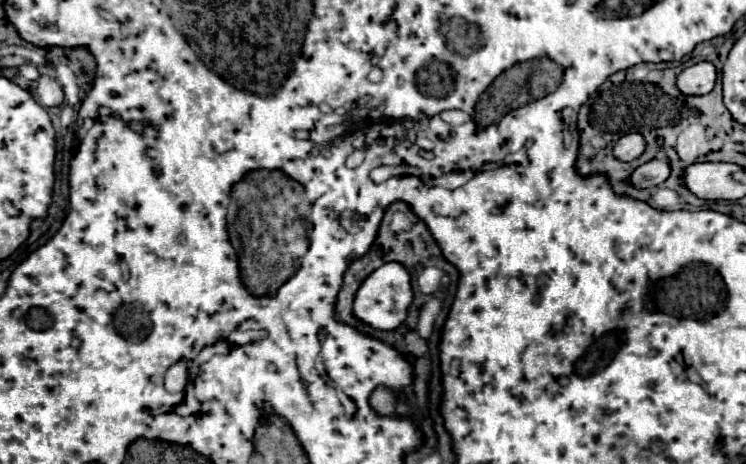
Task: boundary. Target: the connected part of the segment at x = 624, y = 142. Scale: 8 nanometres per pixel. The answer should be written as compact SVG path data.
M628 133L624 135L616 147L614 147L614 155L620 159L620 161L634 161L636 157L640 157L646 149L646 143L644 143L644 135L640 133Z

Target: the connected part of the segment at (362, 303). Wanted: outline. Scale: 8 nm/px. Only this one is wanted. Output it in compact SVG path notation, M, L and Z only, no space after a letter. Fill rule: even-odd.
M384 263L384 267L380 267L380 271L374 271L356 293L354 315L376 329L396 329L406 319L412 299L414 299L414 291L408 271L404 271L400 263Z

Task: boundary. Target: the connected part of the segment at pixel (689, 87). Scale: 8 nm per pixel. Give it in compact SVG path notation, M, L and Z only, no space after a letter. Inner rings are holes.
M702 61L702 63L686 67L678 75L678 89L684 95L704 95L714 89L716 77L718 77L716 67L708 61Z

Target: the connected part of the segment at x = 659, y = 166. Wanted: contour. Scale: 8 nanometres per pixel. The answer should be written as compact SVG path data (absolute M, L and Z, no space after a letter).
M652 159L634 171L630 181L636 187L658 187L670 177L670 171L668 159Z

